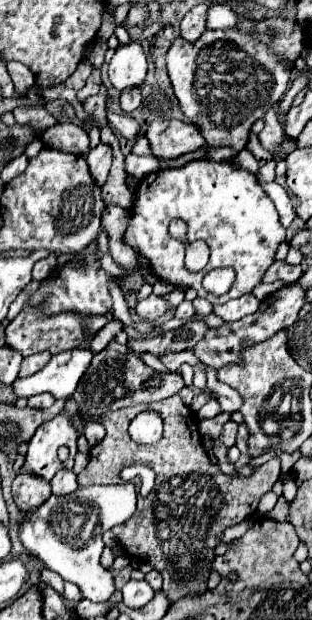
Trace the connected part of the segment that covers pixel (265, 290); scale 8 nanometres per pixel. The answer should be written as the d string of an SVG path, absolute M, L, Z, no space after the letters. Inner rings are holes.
M275 281L275 283L259 283L259 285L253 289L253 295L259 297L259 299L265 299L265 297L269 297L271 293L275 293L277 289L285 287L285 285L289 285L289 283L283 283L283 281Z

